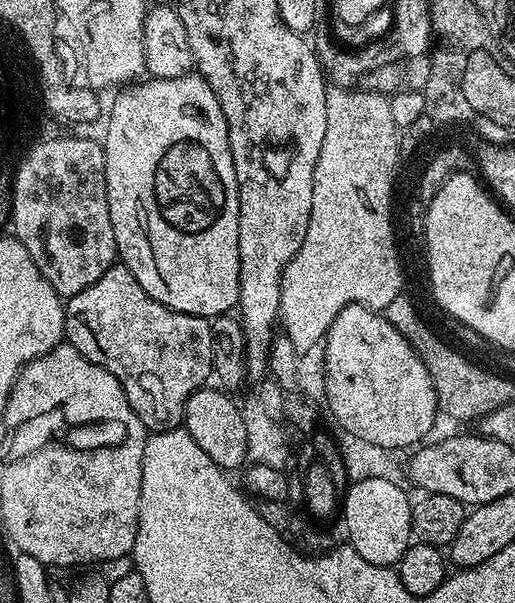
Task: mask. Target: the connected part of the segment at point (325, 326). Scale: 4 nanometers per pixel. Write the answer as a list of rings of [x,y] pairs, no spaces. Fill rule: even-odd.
[[[332,85],[331,88],[329,88],[328,94],[326,95],[326,136],[322,139],[322,151],[318,151],[318,163],[314,167],[314,203],[310,207],[310,223],[306,227],[306,239],[302,243],[302,247],[298,251],[298,255],[294,255],[294,259],[290,259],[290,263],[287,265],[286,268],[284,268],[282,283],[280,284],[280,319],[278,325],[279,328],[282,330],[283,336],[290,339],[290,343],[295,347],[297,354],[305,355],[304,353],[310,352],[311,349],[315,347],[315,345],[317,348],[317,346],[319,346],[321,342],[323,342],[324,337],[326,336],[326,334],[328,334],[329,327],[332,326],[334,319],[338,315],[338,311],[342,311],[342,307],[346,307],[347,305],[365,305],[368,309],[383,311],[384,308],[386,308],[390,303],[390,299],[394,299],[395,297],[397,297],[396,289],[397,285],[400,285],[400,271],[397,268],[395,253],[393,253],[392,239],[389,236],[388,212],[390,212],[391,210],[391,195],[394,190],[394,182],[397,179],[397,165],[399,163],[400,141],[401,134],[396,128],[394,118],[390,116],[390,103],[388,102],[388,97],[385,96],[385,94],[370,93],[363,89],[343,89],[342,87],[338,87],[337,85]]]

